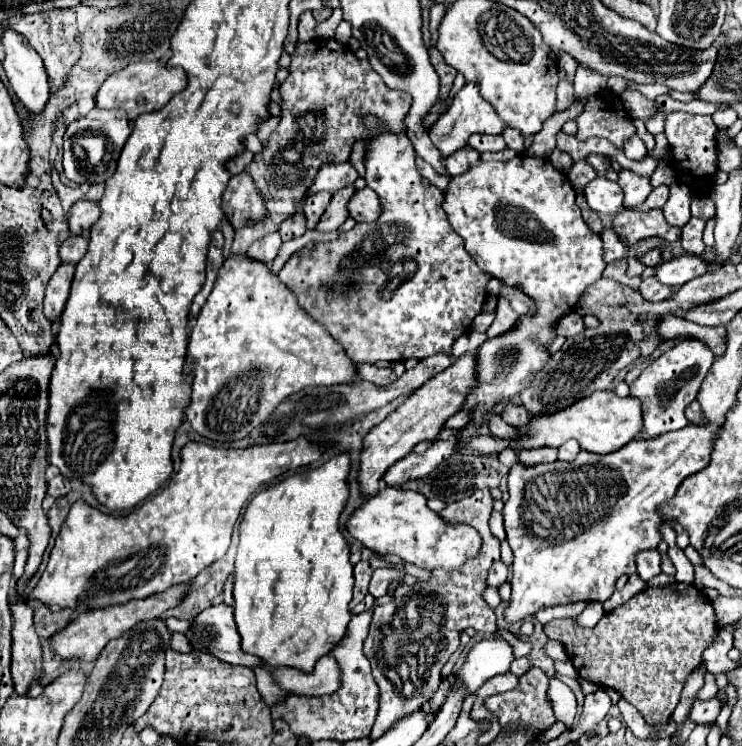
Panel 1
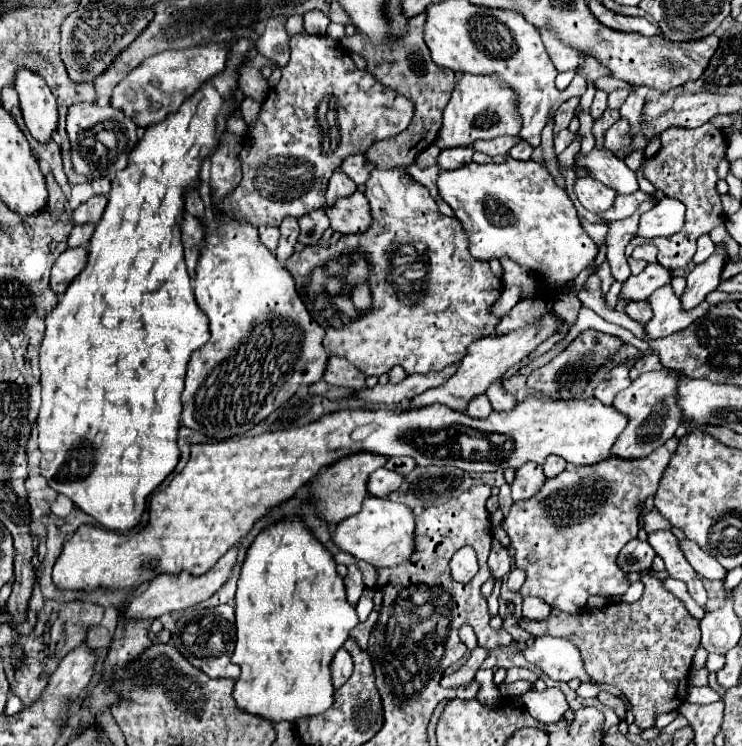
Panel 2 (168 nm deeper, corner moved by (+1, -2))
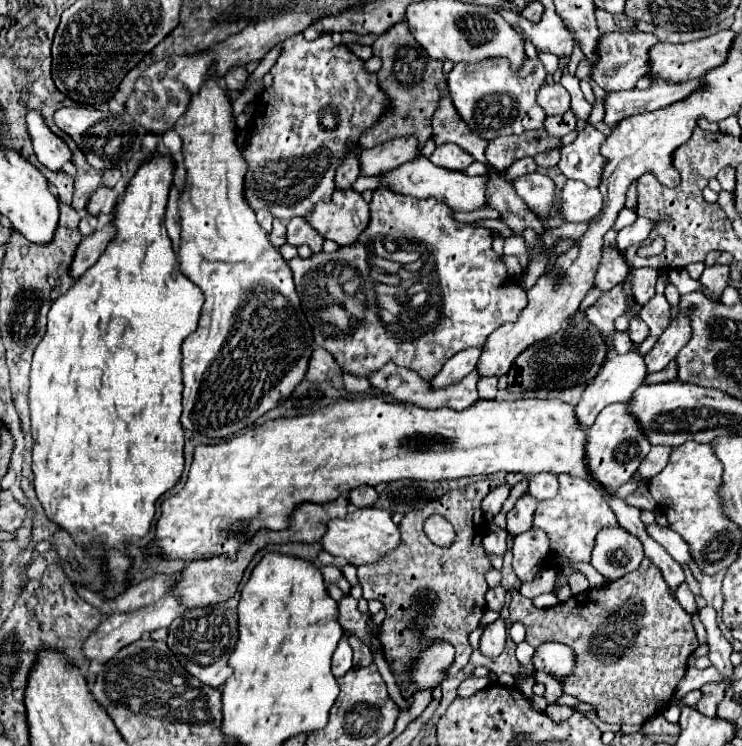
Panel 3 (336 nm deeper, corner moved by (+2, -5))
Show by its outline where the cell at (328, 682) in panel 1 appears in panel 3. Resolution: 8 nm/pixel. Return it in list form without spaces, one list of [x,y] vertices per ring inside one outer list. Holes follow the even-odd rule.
[[[341,640],[333,654],[333,676],[335,678],[341,678],[345,672],[351,670],[351,656],[353,656],[351,646],[345,640]]]

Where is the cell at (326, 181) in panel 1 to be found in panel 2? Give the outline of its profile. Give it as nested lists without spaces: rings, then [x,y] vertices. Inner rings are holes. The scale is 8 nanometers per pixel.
[[[352,155],[340,165],[340,171],[348,173],[348,177],[358,185],[366,183],[374,169],[376,169],[376,163],[366,161],[366,155]]]

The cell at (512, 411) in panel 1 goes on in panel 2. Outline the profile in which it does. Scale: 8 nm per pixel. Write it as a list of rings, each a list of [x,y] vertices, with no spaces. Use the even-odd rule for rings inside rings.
[[[494,381],[488,389],[486,389],[486,397],[490,399],[490,405],[492,409],[496,411],[512,411],[514,405],[516,405],[516,399],[504,391],[502,383],[500,381]]]

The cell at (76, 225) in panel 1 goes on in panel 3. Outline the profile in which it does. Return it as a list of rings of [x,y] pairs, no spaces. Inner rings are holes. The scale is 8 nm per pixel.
[[[99,186],[95,190],[95,194],[89,198],[89,204],[87,204],[87,214],[91,216],[99,216],[99,214],[111,214],[113,206],[117,204],[119,196],[113,188],[105,188],[105,186]]]

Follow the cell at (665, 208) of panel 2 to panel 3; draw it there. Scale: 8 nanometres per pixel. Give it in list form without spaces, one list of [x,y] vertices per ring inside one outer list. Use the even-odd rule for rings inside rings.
[[[637,218],[631,226],[625,226],[619,234],[617,234],[617,246],[621,250],[625,250],[631,244],[637,242],[645,242],[651,234],[651,230],[657,226],[657,222],[649,220],[649,218]]]

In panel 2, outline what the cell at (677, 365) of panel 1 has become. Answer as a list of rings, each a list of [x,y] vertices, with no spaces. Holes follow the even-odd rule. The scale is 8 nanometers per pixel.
[[[668,369],[644,373],[624,391],[620,391],[612,403],[618,413],[628,417],[626,429],[620,433],[616,443],[612,445],[612,457],[620,459],[640,459],[648,457],[654,449],[664,445],[680,425],[680,409],[676,407],[676,387],[684,377],[678,373],[670,373]]]

